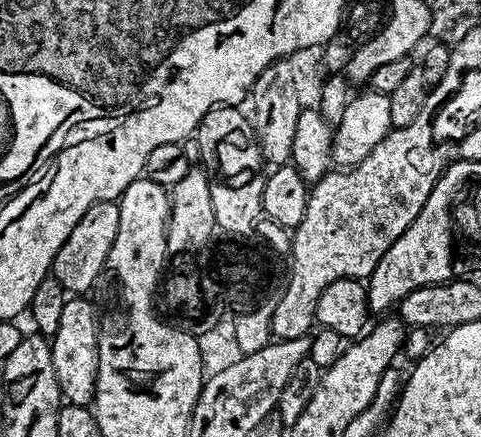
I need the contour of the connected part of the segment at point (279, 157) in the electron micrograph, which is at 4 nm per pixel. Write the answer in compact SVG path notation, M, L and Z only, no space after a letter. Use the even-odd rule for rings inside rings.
M288 58L269 64L253 83L251 123L261 147L261 158L269 166L285 166L290 163L295 146L295 129L299 127L299 114L303 110L295 87L293 67Z

